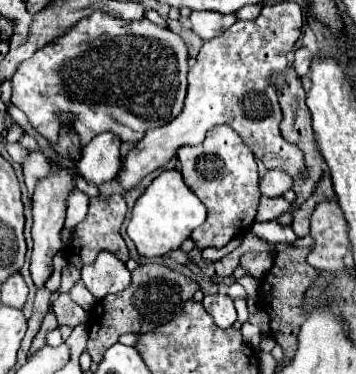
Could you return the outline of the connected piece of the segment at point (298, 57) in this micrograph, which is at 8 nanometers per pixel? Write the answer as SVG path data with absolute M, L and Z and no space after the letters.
M301 47L301 49L297 49L295 51L295 69L297 69L297 73L299 73L299 77L303 77L303 75L307 75L307 71L309 71L309 67L311 67L311 53L305 49L305 47Z

